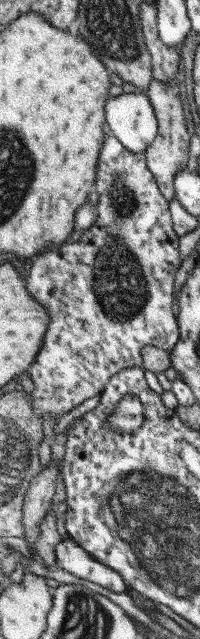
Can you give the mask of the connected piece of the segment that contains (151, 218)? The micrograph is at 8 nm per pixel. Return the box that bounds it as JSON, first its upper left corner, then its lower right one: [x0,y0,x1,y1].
[26,129,181,421]

